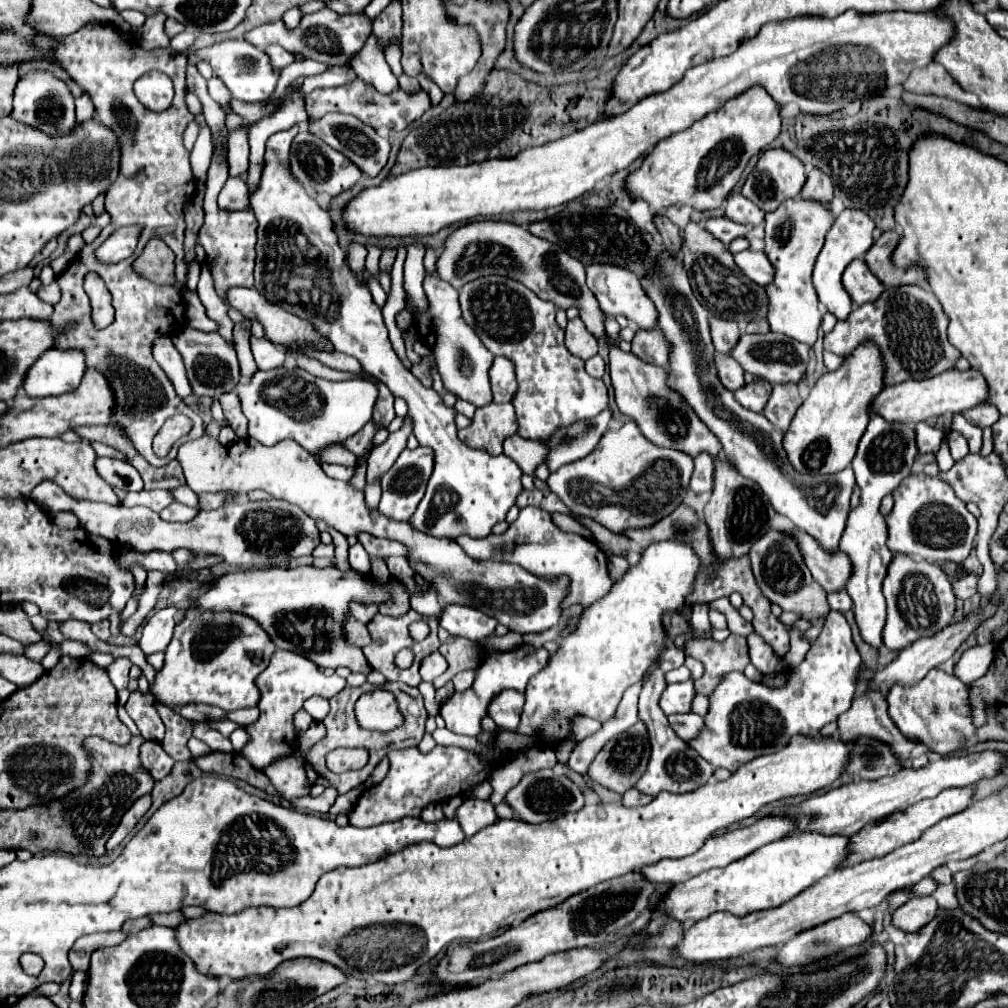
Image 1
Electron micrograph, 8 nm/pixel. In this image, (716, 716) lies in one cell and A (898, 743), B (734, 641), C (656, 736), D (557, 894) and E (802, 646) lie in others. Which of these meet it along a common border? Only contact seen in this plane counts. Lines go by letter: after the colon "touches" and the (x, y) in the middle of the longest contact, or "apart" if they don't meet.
A: touches (852, 700)
B: touches (722, 676)
C: touches (700, 755)
D: touches (776, 750)
E: touches (803, 659)

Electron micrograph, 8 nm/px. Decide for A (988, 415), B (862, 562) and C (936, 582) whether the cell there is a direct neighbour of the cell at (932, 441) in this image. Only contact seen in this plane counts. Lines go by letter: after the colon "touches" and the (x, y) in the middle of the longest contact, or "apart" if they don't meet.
A: apart
B: touches (916, 440)
C: apart

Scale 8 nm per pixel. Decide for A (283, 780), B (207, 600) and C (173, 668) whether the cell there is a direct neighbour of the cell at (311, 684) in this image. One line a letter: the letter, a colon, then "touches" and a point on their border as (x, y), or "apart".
A: touches (276, 760)
B: touches (307, 658)
C: touches (259, 674)

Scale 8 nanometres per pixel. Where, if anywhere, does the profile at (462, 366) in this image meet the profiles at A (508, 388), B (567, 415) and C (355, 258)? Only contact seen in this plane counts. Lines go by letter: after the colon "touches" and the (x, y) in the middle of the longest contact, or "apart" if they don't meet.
A: touches (490, 380)
B: touches (471, 326)
C: apart

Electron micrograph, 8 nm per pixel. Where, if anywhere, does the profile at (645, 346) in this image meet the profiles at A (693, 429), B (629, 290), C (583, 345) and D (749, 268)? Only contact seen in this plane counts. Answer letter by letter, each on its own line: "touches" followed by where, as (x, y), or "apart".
A: touches (645, 361)
B: touches (648, 328)
C: apart
D: apart

